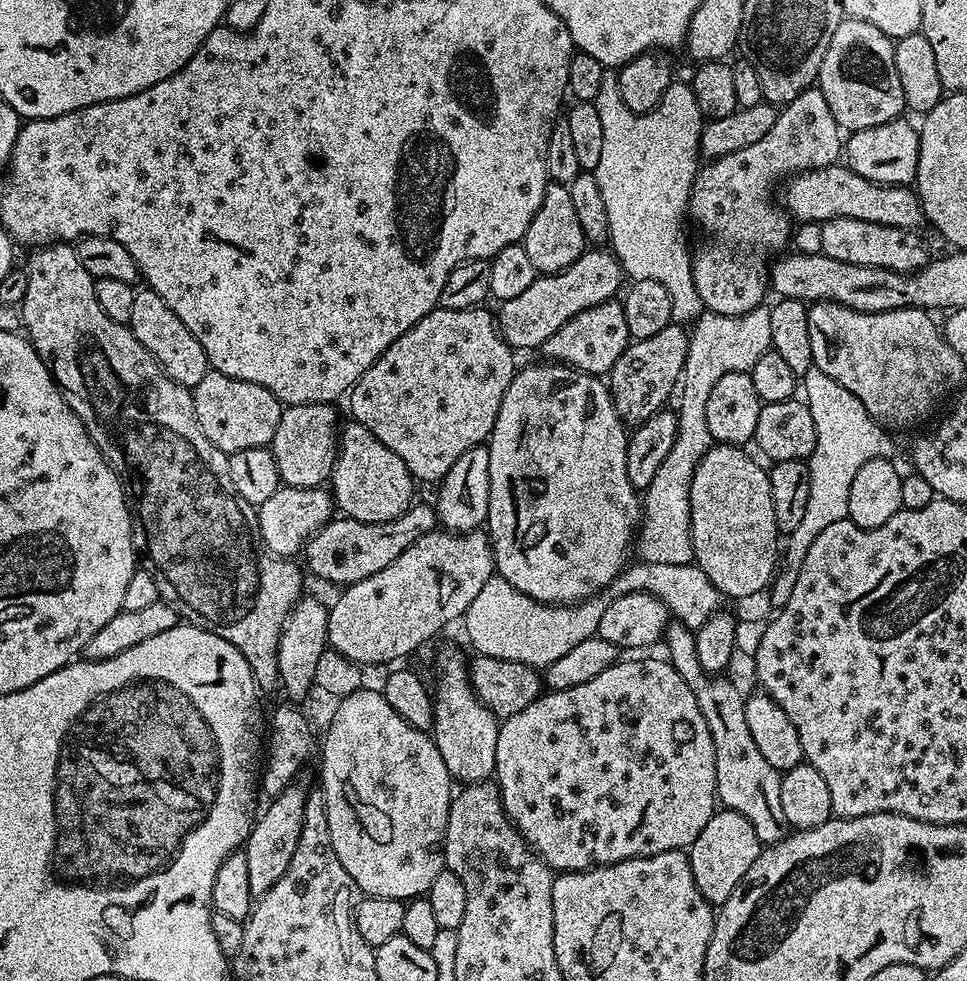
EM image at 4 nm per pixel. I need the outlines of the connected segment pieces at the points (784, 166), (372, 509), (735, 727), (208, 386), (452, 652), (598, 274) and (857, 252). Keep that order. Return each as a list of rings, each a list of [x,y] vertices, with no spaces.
[[[813,86],[777,111],[774,126],[760,141],[746,146],[746,150],[708,160],[697,171],[687,215],[704,231],[704,241],[692,252],[692,269],[698,298],[702,298],[707,311],[746,315],[765,303],[770,261],[789,247],[794,231],[792,217],[772,201],[772,191],[779,180],[787,181],[797,172],[837,163],[842,156],[840,135],[842,129],[830,114],[822,90]]]
[[[355,422],[341,427],[338,432],[338,447],[336,461],[330,477],[330,491],[335,507],[345,517],[364,523],[386,523],[398,518],[414,503],[412,497],[414,478],[408,472],[408,467],[366,426]]]
[[[679,622],[669,623],[667,644],[671,666],[678,670],[678,674],[690,686],[714,742],[716,794],[719,803],[727,811],[742,814],[742,818],[746,818],[746,822],[754,826],[754,834],[758,834],[761,845],[782,842],[790,835],[790,829],[786,822],[786,813],[782,811],[781,773],[776,772],[774,766],[766,762],[766,758],[762,758],[762,753],[754,743],[750,726],[746,722],[745,693],[740,693],[730,681],[724,680],[728,678],[723,675],[710,675],[702,670],[702,662],[698,662],[696,634],[693,629]]]
[[[210,370],[196,388],[191,389],[198,426],[218,450],[234,453],[238,450],[263,448],[271,445],[278,430],[282,405],[270,390],[254,382],[230,378],[226,374]]]
[[[456,648],[440,652],[440,681],[434,684],[432,727],[430,735],[436,741],[438,754],[446,762],[446,770],[453,781],[461,785],[478,784],[496,771],[496,747],[501,721],[480,701],[468,679],[466,656]]]
[[[586,250],[566,270],[537,275],[536,280],[530,282],[530,287],[518,294],[518,298],[503,301],[499,305],[500,312],[498,311],[500,336],[513,350],[539,349],[546,338],[550,338],[554,330],[566,326],[566,322],[570,322],[574,314],[582,314],[582,310],[590,306],[598,306],[613,299],[621,291],[625,280],[624,269],[611,251]]]
[[[838,218],[837,220],[825,220],[820,224],[822,230],[822,252],[830,258],[838,258],[842,262],[854,262],[862,266],[878,266],[889,268],[895,272],[917,272],[923,268],[930,259],[928,248],[919,235],[919,231],[910,228],[895,228],[894,226],[882,226],[878,222],[862,222],[850,218]]]

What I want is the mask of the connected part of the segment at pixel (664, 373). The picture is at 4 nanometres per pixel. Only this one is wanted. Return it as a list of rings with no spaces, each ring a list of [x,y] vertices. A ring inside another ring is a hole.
[[[670,323],[666,330],[658,330],[654,338],[632,340],[628,349],[614,362],[610,373],[610,391],[616,412],[625,425],[635,426],[646,422],[665,407],[668,395],[675,393],[684,373],[689,333],[681,325]]]

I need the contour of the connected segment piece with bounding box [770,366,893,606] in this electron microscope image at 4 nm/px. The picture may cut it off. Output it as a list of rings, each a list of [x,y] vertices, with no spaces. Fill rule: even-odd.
[[[815,366],[809,368],[802,377],[802,396],[810,410],[810,418],[814,418],[814,450],[806,463],[810,470],[810,499],[806,502],[806,510],[802,513],[802,526],[787,533],[788,545],[782,548],[782,567],[770,585],[772,600],[776,606],[783,606],[794,591],[794,582],[800,573],[802,562],[806,558],[806,550],[814,543],[814,538],[831,526],[834,522],[848,519],[850,506],[850,486],[854,482],[854,474],[866,466],[871,460],[882,460],[891,457],[892,440],[889,429],[878,423],[846,390],[846,386],[838,386],[834,378],[822,374]]]

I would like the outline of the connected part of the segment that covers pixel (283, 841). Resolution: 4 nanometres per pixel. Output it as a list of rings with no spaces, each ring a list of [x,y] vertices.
[[[300,782],[288,784],[273,795],[276,797],[269,802],[268,809],[264,813],[261,811],[258,819],[253,823],[242,849],[248,863],[248,880],[252,897],[259,898],[266,895],[274,886],[274,882],[278,882],[278,878],[286,874],[286,866],[290,866],[290,858],[294,858],[294,850],[298,850],[298,838],[302,834],[304,821],[304,807],[309,795],[309,789],[304,789]]]

